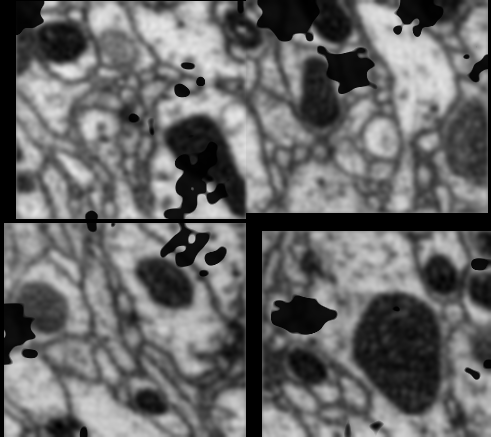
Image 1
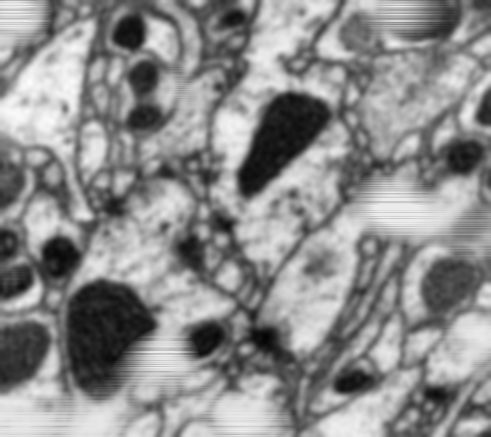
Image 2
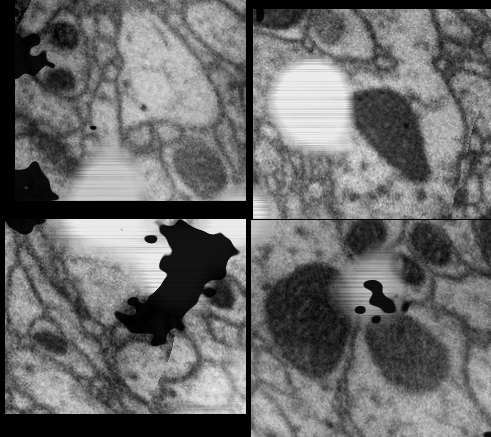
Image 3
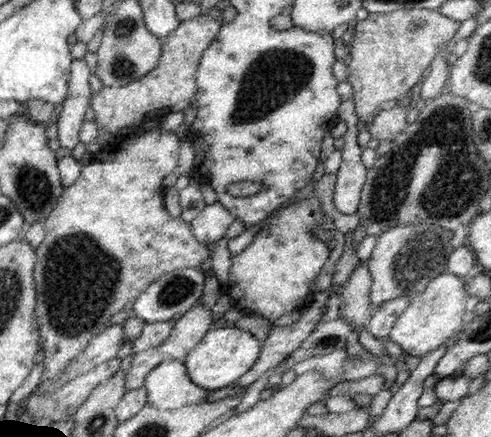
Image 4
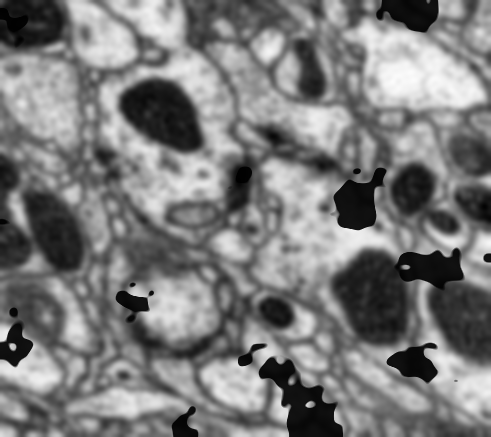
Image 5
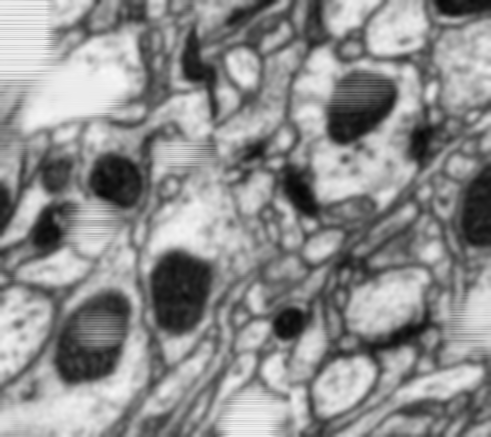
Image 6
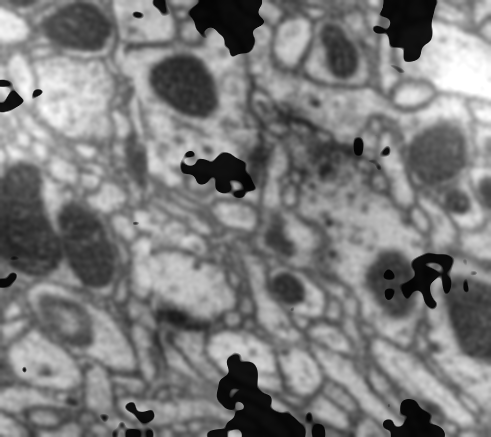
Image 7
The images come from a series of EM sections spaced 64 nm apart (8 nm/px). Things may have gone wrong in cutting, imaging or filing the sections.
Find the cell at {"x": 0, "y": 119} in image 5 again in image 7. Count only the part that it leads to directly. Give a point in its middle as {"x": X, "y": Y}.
{"x": 19, "y": 70}

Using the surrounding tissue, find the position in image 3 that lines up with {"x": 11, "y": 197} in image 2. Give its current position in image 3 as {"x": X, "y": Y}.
{"x": 182, "y": 169}

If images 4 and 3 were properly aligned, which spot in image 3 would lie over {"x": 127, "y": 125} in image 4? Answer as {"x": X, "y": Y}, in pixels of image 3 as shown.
{"x": 51, "y": 135}

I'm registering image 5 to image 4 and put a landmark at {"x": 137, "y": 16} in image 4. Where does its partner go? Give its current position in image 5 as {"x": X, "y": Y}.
{"x": 290, "y": 37}

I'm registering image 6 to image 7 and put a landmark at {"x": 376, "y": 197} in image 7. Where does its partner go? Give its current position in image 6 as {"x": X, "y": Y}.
{"x": 180, "y": 205}

